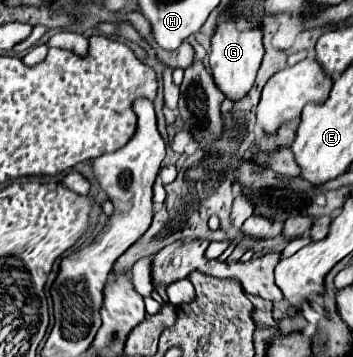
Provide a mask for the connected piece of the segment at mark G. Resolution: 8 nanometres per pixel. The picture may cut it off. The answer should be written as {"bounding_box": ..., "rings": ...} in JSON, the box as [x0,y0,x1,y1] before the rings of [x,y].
{"bounding_box":[209,17,263,101],"rings":[[[221,17],[217,31],[211,39],[211,51],[209,51],[209,65],[211,75],[215,79],[215,85],[223,91],[223,95],[231,101],[239,101],[245,97],[253,85],[263,59],[263,43],[261,43],[261,31],[255,25],[249,25],[245,31],[237,31],[235,21],[229,17]]]}

